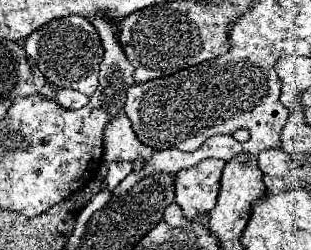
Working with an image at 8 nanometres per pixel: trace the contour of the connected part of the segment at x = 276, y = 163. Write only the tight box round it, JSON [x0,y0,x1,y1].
[257,149,291,177]

